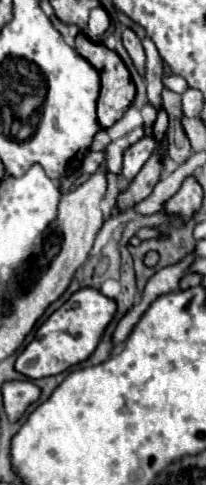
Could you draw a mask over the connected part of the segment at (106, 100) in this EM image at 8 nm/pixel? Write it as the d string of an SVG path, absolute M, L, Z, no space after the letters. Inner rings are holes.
M78 34L76 36L76 50L80 52L80 56L84 56L98 72L100 72L100 98L98 98L98 122L102 128L110 128L116 120L120 120L124 116L124 112L128 110L130 102L134 100L136 88L134 82L130 78L130 72L126 68L126 64L122 62L122 58L112 52L110 48L106 48L102 42L92 42L86 34Z

